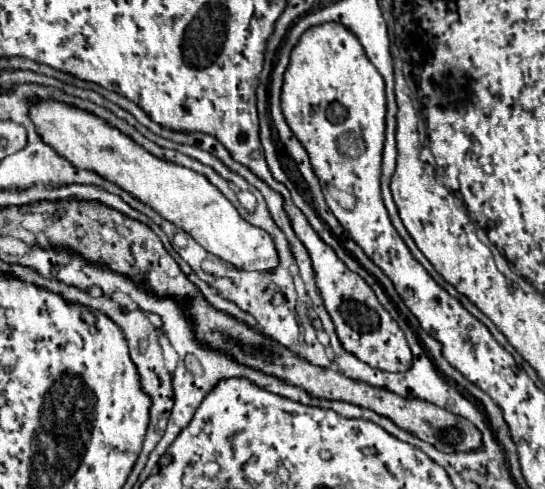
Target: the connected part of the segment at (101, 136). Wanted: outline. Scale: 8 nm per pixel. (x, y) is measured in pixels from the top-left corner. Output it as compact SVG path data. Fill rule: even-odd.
M54 99L32 101L28 113L36 125L36 133L40 133L42 141L60 153L60 157L116 183L138 201L150 205L164 219L190 233L194 241L222 261L244 271L274 271L280 263L272 237L264 229L244 221L236 207L204 175L152 157L152 153L140 149L140 145L130 137L124 137L116 127L100 121L94 113L76 109L74 105Z

